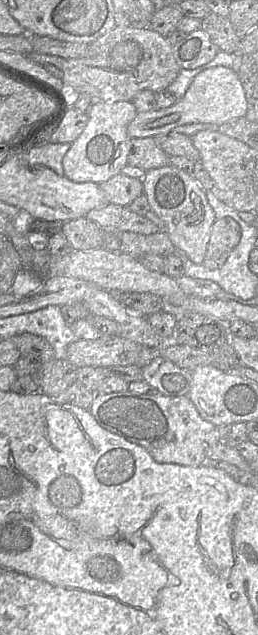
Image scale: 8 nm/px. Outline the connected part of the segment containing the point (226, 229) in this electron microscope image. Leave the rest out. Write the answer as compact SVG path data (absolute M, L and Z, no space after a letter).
M231 217L216 219L202 265L209 270L221 268L241 238L241 229Z

